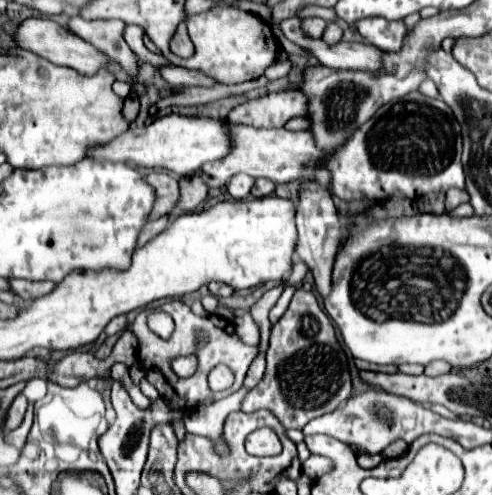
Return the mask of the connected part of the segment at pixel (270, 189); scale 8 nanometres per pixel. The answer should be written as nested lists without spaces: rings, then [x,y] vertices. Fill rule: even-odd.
[[[256,179],[254,185],[252,185],[252,197],[260,199],[260,197],[268,197],[274,193],[274,183],[268,181],[268,179]]]

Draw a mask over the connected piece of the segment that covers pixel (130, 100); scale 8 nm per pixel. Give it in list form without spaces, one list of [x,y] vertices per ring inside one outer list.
[[[130,93],[130,95],[126,97],[126,101],[124,101],[124,117],[126,117],[128,121],[132,121],[132,119],[138,115],[138,107],[140,107],[138,97],[136,97],[134,93]]]

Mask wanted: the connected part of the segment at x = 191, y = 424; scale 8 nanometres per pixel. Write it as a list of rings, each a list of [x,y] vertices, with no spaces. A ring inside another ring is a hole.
[[[242,387],[240,391],[232,393],[230,397],[218,399],[208,407],[198,407],[198,409],[190,409],[184,415],[184,425],[186,425],[186,433],[192,435],[204,435],[210,439],[216,439],[216,447],[220,453],[226,453],[226,445],[222,443],[222,425],[224,419],[228,417],[228,413],[238,411],[240,409],[240,401],[246,395],[246,389]]]

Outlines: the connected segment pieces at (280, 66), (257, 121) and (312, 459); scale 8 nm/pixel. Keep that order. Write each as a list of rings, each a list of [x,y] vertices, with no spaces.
[[[284,59],[284,61],[276,61],[268,71],[266,71],[266,77],[270,79],[270,81],[274,81],[274,79],[280,79],[280,77],[286,77],[288,73],[290,73],[290,69],[292,69],[292,63],[290,63],[290,59]]]
[[[274,91],[246,101],[228,113],[228,123],[248,127],[284,127],[292,117],[308,117],[308,95],[304,91]]]
[[[310,455],[304,463],[302,463],[302,473],[306,473],[310,479],[322,477],[324,473],[332,471],[332,461],[328,461],[328,457],[320,457],[320,455]]]

